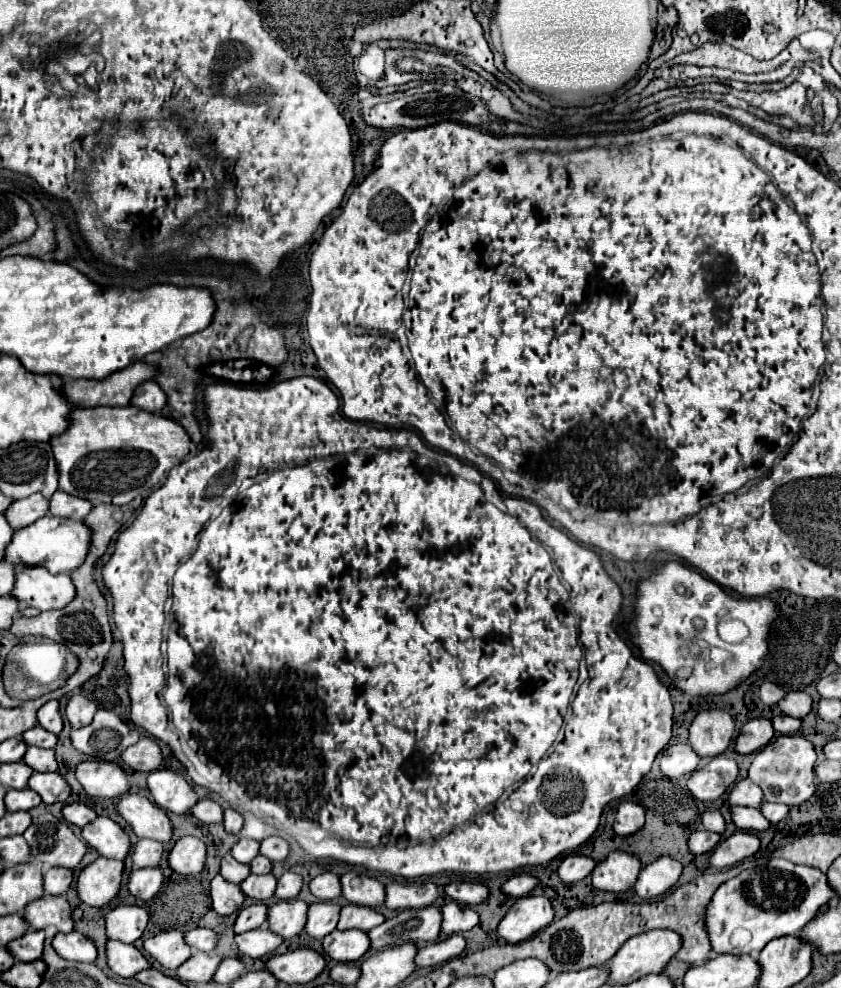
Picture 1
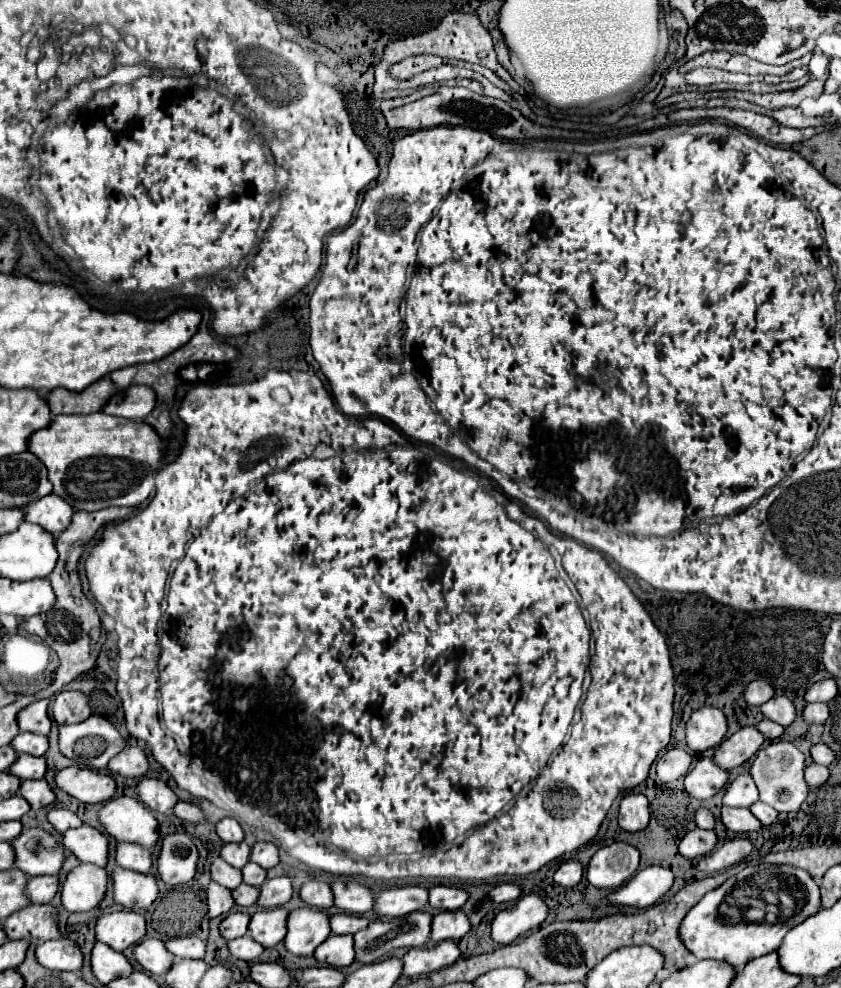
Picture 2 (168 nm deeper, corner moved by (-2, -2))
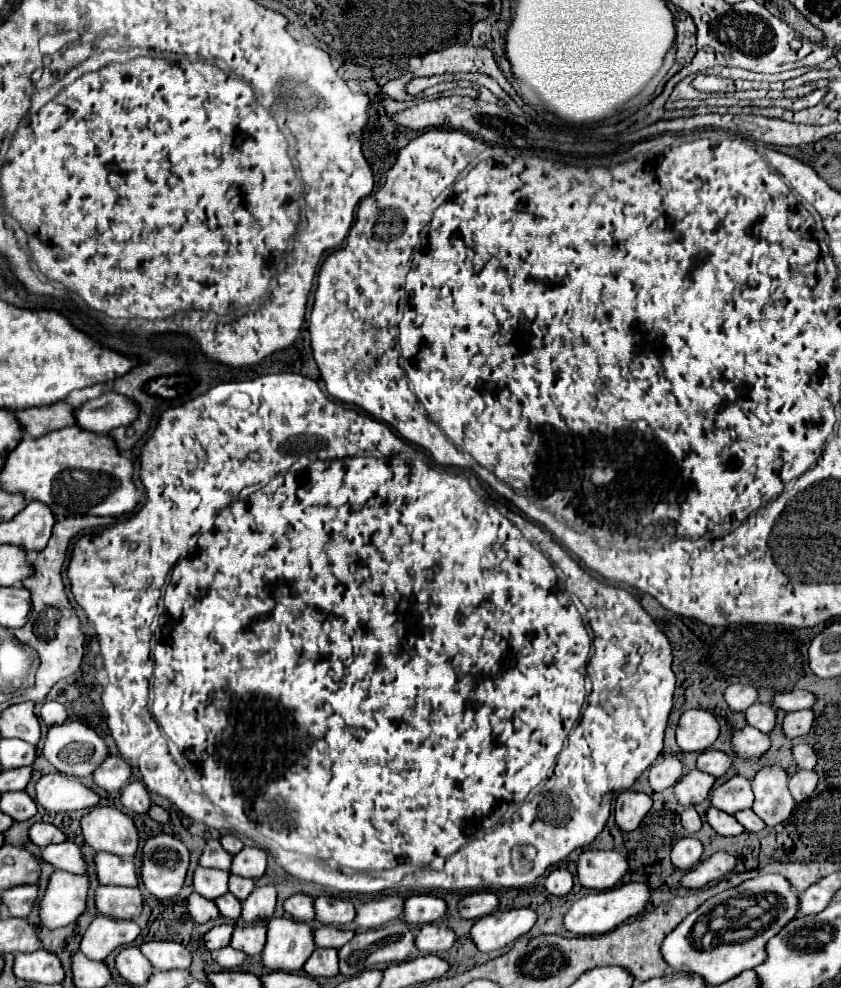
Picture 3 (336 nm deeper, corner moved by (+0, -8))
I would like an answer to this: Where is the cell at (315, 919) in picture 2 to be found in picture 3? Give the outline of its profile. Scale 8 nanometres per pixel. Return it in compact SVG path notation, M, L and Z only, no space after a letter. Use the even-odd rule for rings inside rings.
M271 918L267 922L267 940L261 952L261 960L269 970L295 972L303 968L313 948L313 930L305 922Z

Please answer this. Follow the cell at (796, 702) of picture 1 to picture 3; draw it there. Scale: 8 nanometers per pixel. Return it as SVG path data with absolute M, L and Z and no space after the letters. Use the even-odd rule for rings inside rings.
M753 704L745 710L745 720L749 726L767 734L773 730L773 726L777 722L777 714L771 704Z

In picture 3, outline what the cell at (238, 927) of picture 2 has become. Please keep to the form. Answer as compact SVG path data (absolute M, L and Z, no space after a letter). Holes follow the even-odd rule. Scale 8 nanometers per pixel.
M221 924L221 926L211 928L211 930L203 936L205 948L209 948L209 950L219 950L219 948L229 946L231 934L233 934L233 926L229 926L229 924Z

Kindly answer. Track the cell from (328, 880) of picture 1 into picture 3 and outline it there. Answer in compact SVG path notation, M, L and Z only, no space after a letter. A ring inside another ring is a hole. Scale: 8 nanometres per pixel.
M295 894L285 900L283 910L287 914L291 914L291 918L295 918L295 920L309 922L309 920L313 920L313 898L305 896L305 894Z

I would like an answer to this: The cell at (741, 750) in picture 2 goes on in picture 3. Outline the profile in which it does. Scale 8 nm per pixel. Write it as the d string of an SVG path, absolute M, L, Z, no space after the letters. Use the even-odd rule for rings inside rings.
M705 750L697 756L695 766L697 766L697 770L703 770L703 772L717 778L717 776L725 774L725 770L731 766L731 760L727 754L719 752L719 750Z

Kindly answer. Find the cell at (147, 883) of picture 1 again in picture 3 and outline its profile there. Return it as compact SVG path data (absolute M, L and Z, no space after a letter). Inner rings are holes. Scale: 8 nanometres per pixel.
M99 886L95 890L95 906L103 916L129 916L133 920L141 914L143 900L139 888Z

